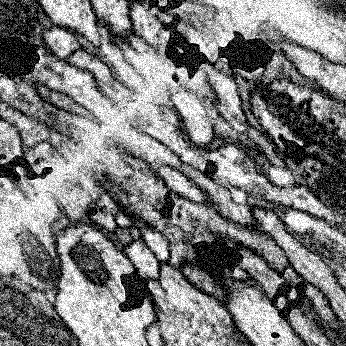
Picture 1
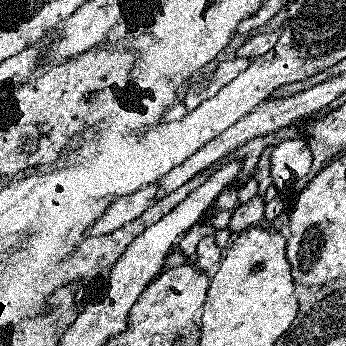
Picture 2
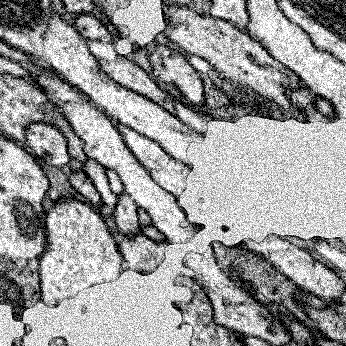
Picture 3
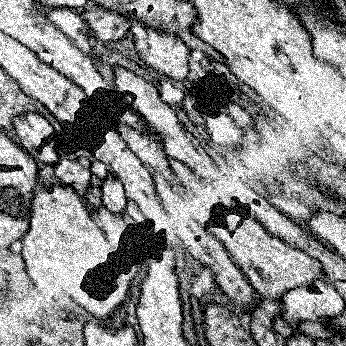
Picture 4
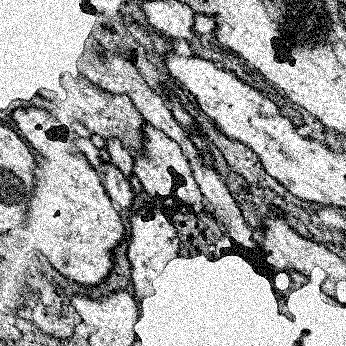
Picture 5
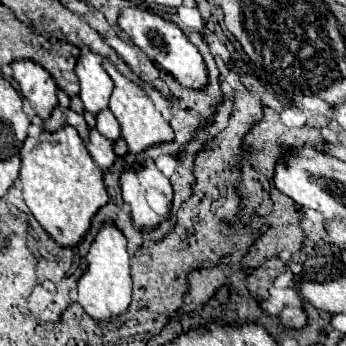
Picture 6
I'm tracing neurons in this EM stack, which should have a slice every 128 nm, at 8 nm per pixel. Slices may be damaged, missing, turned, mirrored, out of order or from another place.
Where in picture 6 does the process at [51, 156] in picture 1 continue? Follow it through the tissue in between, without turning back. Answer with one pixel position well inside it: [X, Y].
[40, 91]

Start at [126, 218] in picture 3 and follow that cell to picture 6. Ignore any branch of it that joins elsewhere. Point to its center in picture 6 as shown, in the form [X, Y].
[107, 125]

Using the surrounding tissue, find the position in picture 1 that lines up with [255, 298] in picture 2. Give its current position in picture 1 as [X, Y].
[90, 283]

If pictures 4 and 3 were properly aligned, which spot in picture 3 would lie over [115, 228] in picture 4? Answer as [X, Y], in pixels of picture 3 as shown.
[121, 220]

